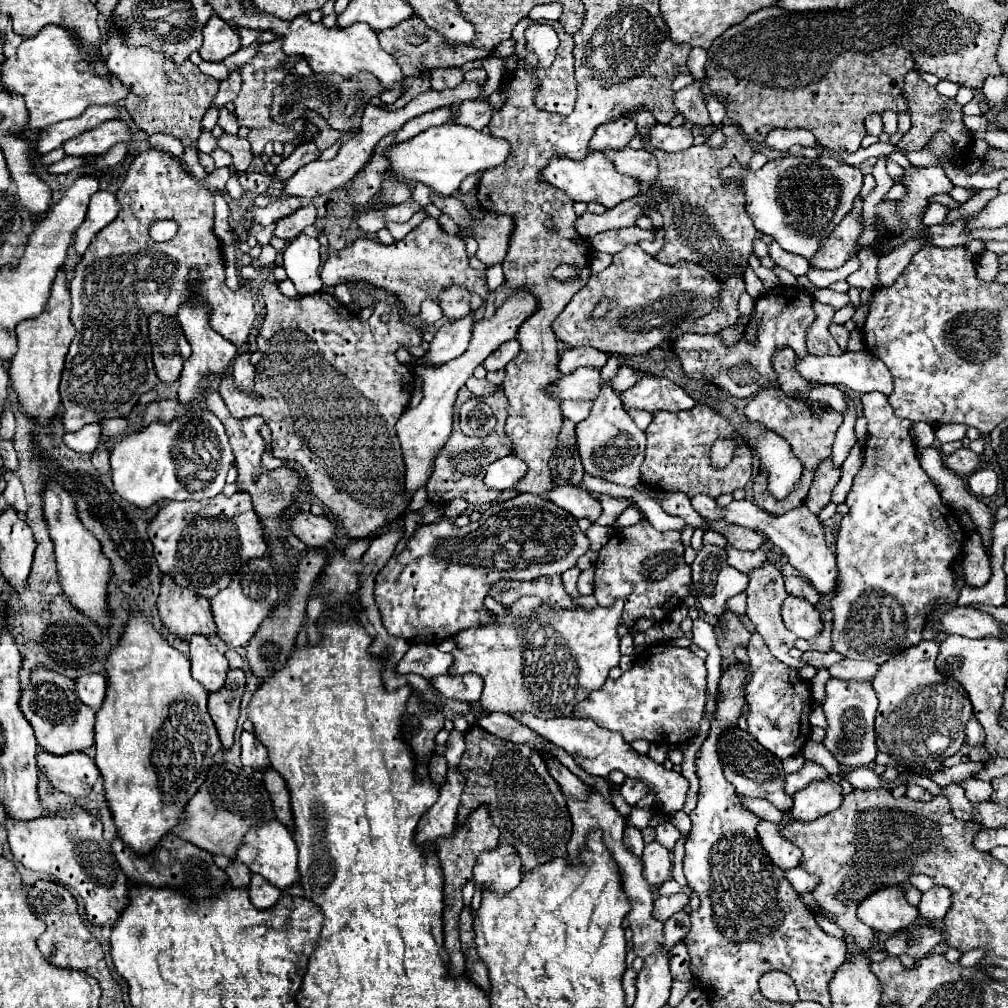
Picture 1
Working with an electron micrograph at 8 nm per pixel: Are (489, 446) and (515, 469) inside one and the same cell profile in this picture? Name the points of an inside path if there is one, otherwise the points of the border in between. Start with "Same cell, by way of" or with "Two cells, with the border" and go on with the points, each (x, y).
Two cells, with the border (503, 491), (489, 488), (484, 483), (484, 473), (486, 473), (488, 465), (494, 464), (497, 460), (512, 453)

